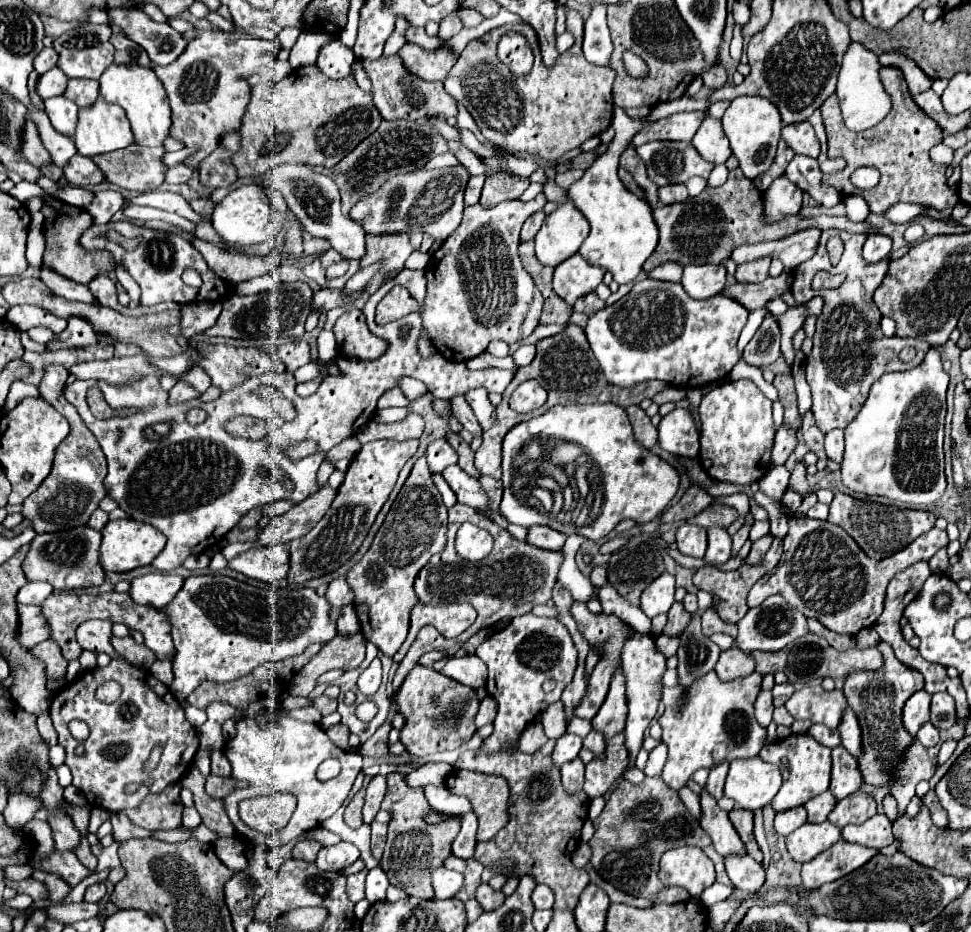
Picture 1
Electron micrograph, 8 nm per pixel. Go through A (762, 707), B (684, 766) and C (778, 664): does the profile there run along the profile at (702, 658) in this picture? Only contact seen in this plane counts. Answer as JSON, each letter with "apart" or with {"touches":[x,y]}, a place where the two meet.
{"A":"apart","B":{"touches":[695,679]},"C":"apart"}

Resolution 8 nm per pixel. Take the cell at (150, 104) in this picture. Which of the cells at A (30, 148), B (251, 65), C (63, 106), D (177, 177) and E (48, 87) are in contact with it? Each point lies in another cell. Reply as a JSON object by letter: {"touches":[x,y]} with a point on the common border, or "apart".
{"A":"apart","B":{"touches":[166,97]},"C":"apart","D":"apart","E":"apart"}

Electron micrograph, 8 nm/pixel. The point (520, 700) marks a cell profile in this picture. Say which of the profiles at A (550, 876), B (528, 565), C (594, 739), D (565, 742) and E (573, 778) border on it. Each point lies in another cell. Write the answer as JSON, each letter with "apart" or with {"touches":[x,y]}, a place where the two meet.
{"A":{"touches":[496,753]},"B":{"touches":[520,615]},"C":"apart","D":"apart","E":"apart"}

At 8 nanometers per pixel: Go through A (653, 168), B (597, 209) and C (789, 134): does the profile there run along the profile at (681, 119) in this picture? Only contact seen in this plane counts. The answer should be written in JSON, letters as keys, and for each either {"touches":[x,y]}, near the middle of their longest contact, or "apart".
{"A":{"touches":[663,140]},"B":{"touches":[662,118]},"C":"apart"}

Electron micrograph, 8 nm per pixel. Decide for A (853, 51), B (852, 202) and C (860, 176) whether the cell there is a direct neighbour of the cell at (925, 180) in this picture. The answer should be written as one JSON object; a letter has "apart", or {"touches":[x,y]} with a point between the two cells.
{"A":{"touches":[879,121]},"B":{"touches":[862,197]},"C":{"touches":[867,166]}}

